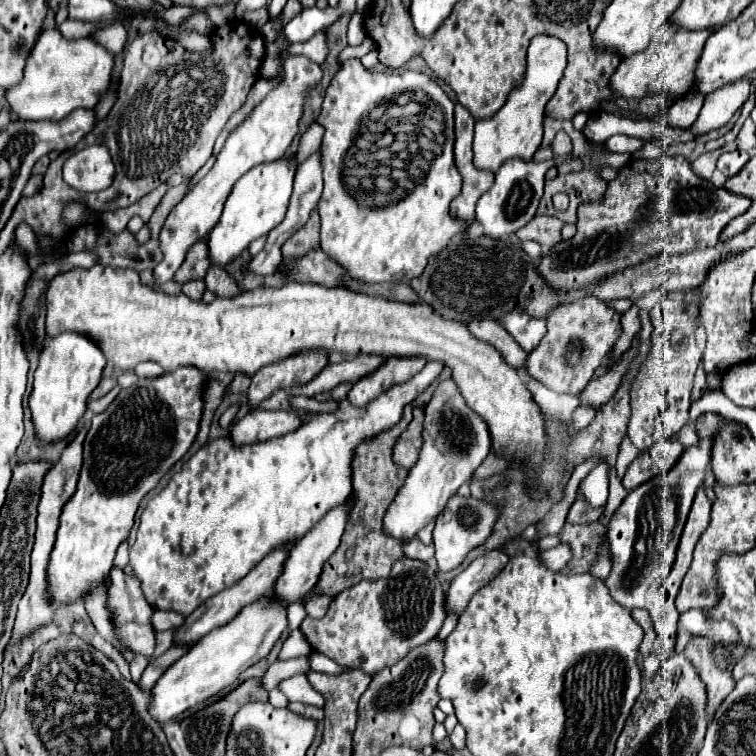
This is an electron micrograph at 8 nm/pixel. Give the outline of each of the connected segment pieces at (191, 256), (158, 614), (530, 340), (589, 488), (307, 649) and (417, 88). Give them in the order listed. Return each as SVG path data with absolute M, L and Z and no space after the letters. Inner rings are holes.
M198 240L198 244L194 244L194 248L190 248L190 252L186 254L186 260L178 268L174 280L178 284L184 284L188 280L200 280L206 276L208 268L210 268L210 258L206 252L206 240Z
M154 610L152 614L152 624L154 624L154 630L160 632L160 630L170 630L170 628L180 628L184 624L184 616L178 614L178 612L168 612L168 610Z
M514 310L502 316L498 322L502 322L502 328L510 332L524 352L532 352L546 334L546 318L534 318L522 310Z
M601 462L580 483L580 492L593 507L604 506L609 494L608 484L609 466Z
M300 629L292 630L289 637L284 641L278 659L284 660L311 653L311 646L305 640Z
M350 58L342 64L342 70L332 78L328 90L326 90L326 98L322 104L322 112L318 116L320 124L326 128L320 152L322 152L322 168L324 168L324 194L318 202L318 212L322 218L322 250L332 256L338 264L342 264L342 268L346 268L346 272L354 278L366 280L366 282L380 282L380 280L412 280L416 276L422 274L422 270L428 264L428 258L438 254L452 236L468 230L476 218L472 220L460 220L456 216L450 214L450 202L460 194L462 190L462 176L458 172L458 168L454 166L454 118L452 118L452 110L454 110L454 102L446 96L446 92L426 74L414 72L414 70L406 70L406 72L390 72L390 74L378 74L378 72L368 72L358 58ZM398 134L410 134L410 150L414 154L410 154L408 160L400 160L398 154L390 156L380 162L380 152L384 152Z

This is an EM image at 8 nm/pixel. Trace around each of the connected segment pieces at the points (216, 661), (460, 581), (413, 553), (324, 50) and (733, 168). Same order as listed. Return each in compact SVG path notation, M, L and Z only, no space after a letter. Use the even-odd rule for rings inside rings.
M264 596L250 606L244 606L232 622L222 628L214 628L210 634L198 640L194 648L190 648L190 652L186 652L178 662L174 662L174 666L170 666L170 670L166 670L154 686L150 706L154 720L158 720L160 724L174 720L184 710L222 692L226 686L236 682L236 678L246 668L262 660L288 628L286 606L288 604L280 602L276 596Z
M488 552L486 556L474 560L464 572L460 572L446 594L446 608L448 612L458 612L462 614L470 602L470 598L486 586L490 580L494 580L502 568L508 564L508 556L502 552Z
M414 538L414 540L410 540L410 544L404 546L404 556L428 562L434 556L434 548L432 546L424 546L418 538Z
M318 32L310 40L300 42L300 44L290 44L290 54L302 54L310 58L316 64L324 64L328 56L328 44L326 44L326 34Z
M744 150L726 152L726 154L722 154L720 160L718 160L718 170L720 170L726 178L730 178L730 176L734 176L736 172L740 172L748 160L750 160L750 152L744 152Z

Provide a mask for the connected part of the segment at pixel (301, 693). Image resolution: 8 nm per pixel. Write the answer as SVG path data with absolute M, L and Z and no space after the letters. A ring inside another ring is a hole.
M304 674L282 680L278 688L286 694L286 698L290 702L304 702L304 704L312 704L312 706L322 706L324 704L322 702L324 698L318 696L318 692L310 686L310 682Z

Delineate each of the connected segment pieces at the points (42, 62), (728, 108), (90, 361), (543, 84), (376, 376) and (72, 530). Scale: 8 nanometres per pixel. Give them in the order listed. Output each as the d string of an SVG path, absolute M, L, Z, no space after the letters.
M56 28L42 30L28 56L22 84L10 88L6 98L22 120L62 120L74 108L94 108L96 98L108 90L118 90L114 80L114 54L90 38L68 40Z
M740 78L740 80L734 80L714 92L706 94L700 116L690 130L698 132L698 134L700 132L706 134L710 130L716 130L716 128L728 124L728 120L734 116L734 112L748 100L748 92L750 92L750 80Z
M64 332L56 338L48 338L40 362L34 372L34 390L30 394L30 410L36 426L36 438L40 444L52 444L64 440L74 432L78 420L86 412L86 400L90 392L100 384L102 372L106 368L106 358L98 344L74 332Z
M536 36L528 48L526 72L520 84L510 92L506 104L490 120L476 122L474 134L474 164L484 170L498 170L504 160L524 158L532 160L542 142L544 108L554 96L562 72L566 68L566 44L552 36Z
M386 358L384 364L374 370L370 376L364 376L362 380L358 380L350 394L348 394L348 400L356 406L362 406L366 404L368 400L374 400L378 394L386 392L388 388L392 388L394 384L400 384L400 382L406 382L410 380L412 376L418 374L420 368L424 368L426 364L426 358Z
M182 366L158 378L140 378L134 386L122 390L102 414L96 414L92 418L92 426L84 442L84 464L78 480L78 490L62 508L58 538L50 556L48 596L54 602L68 604L74 600L82 600L82 596L90 592L94 584L108 578L116 548L122 544L122 540L128 538L140 500L192 446L200 428L204 406L202 390L206 382L208 374L198 372L198 368L190 366Z

